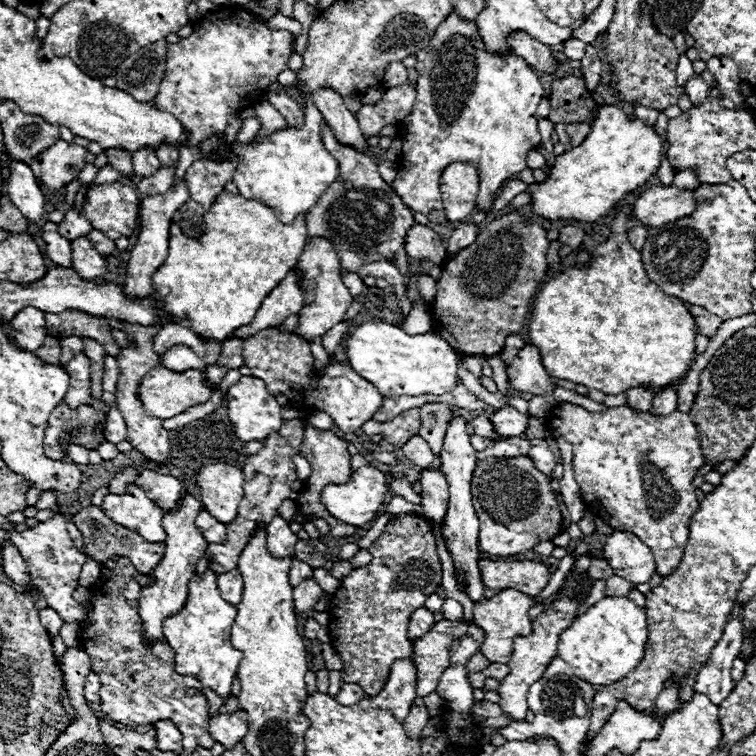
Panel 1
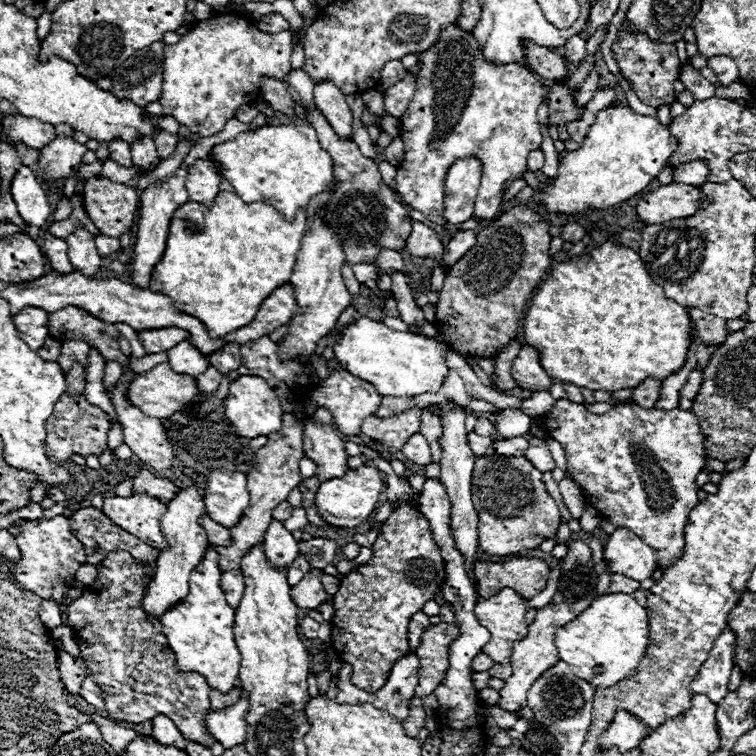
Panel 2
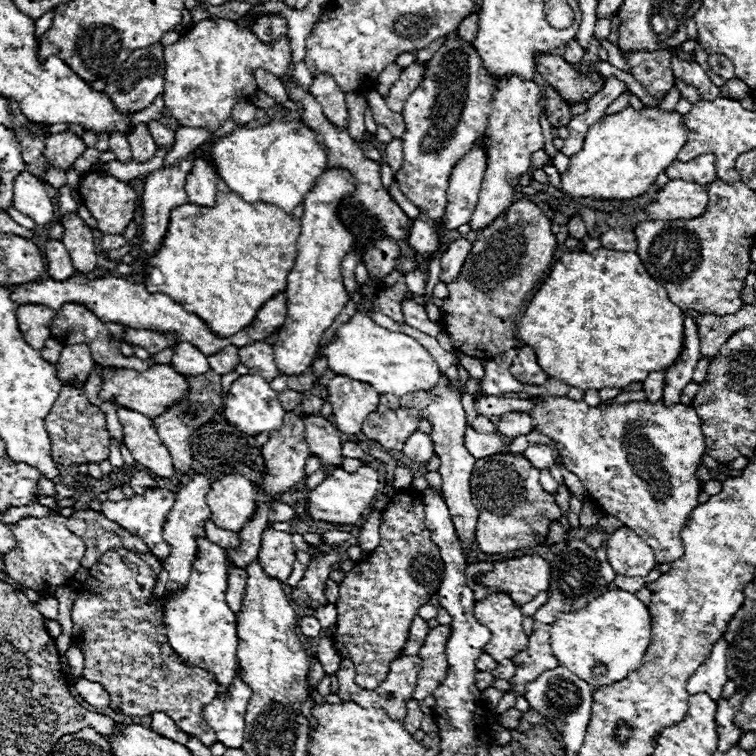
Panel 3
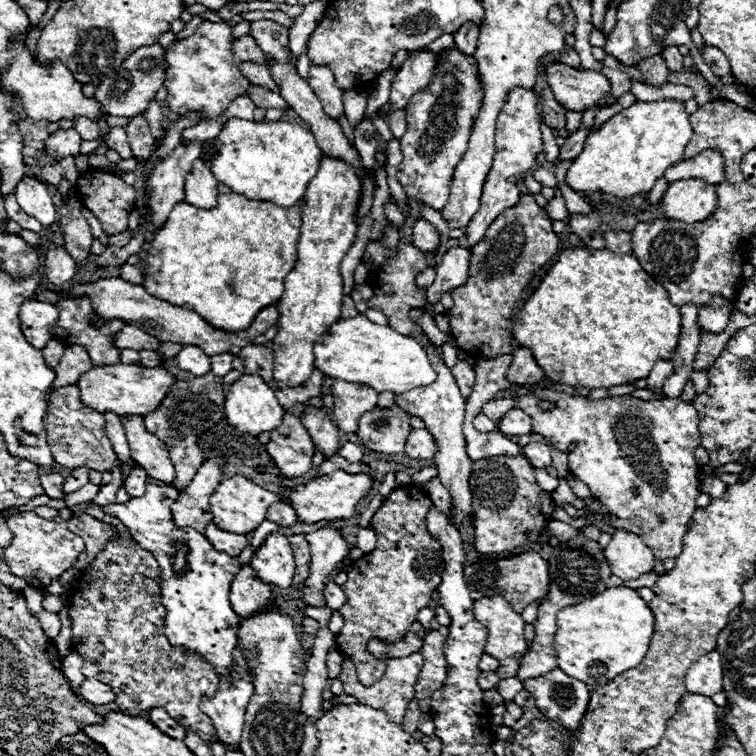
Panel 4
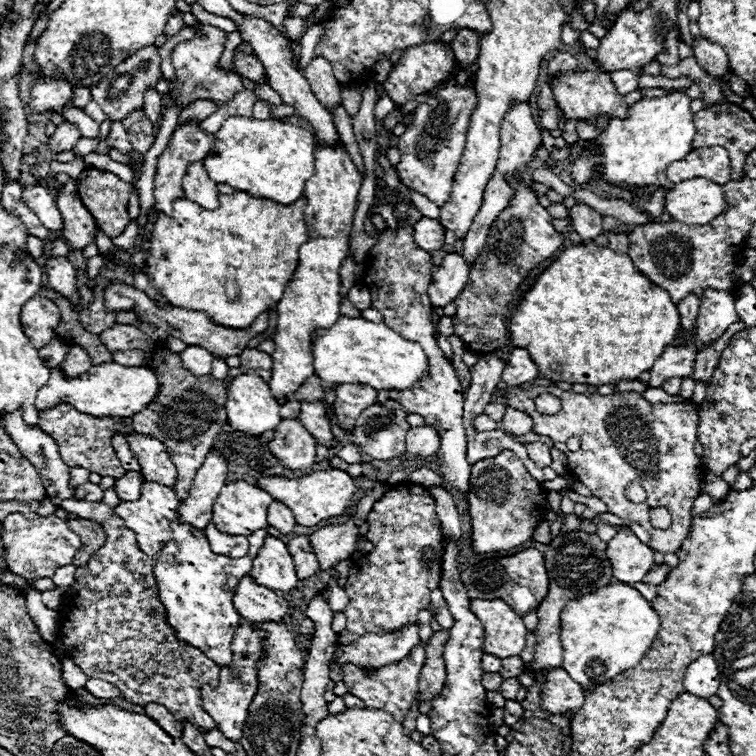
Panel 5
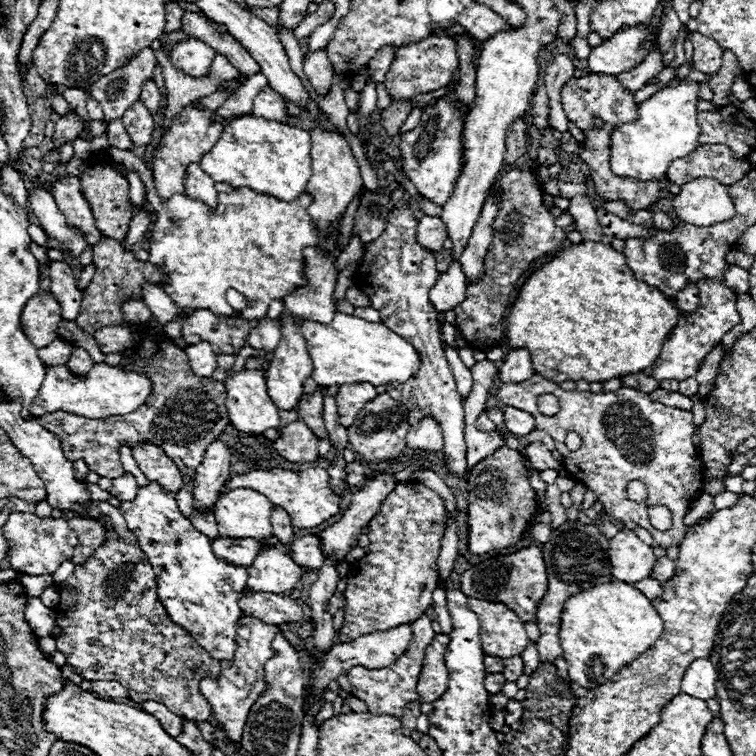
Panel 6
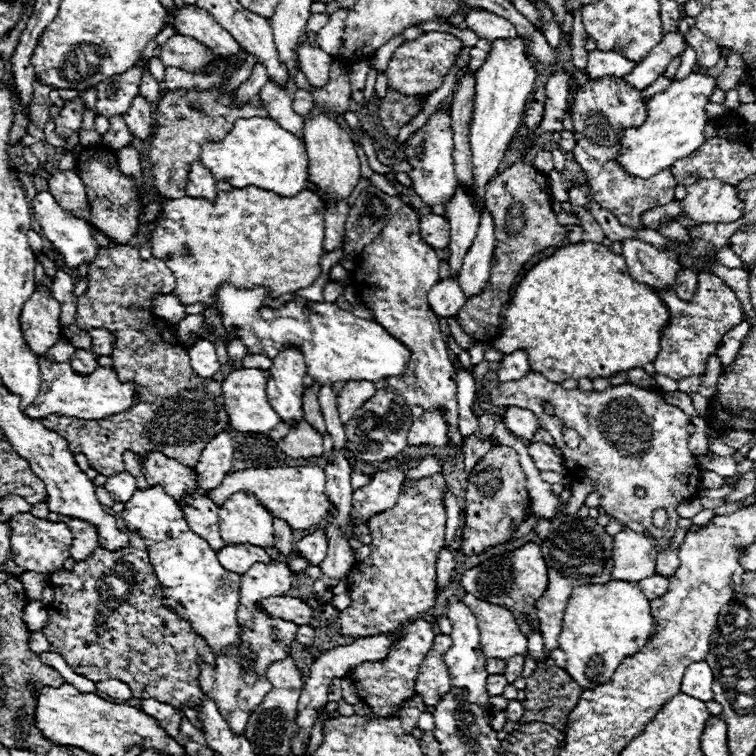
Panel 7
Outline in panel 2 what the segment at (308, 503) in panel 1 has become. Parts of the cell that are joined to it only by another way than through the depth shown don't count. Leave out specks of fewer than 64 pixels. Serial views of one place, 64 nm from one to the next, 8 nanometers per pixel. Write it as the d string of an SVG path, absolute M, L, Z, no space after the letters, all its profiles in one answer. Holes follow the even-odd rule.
M306 420L304 426L304 454L316 464L318 482L342 478L348 472L348 454L338 430L312 420Z

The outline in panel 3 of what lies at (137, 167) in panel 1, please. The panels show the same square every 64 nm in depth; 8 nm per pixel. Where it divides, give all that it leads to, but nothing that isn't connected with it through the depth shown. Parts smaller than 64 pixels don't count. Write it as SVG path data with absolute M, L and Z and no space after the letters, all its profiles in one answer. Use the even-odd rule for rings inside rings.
M138 122L138 124L132 128L132 132L130 132L128 138L130 138L130 146L132 146L132 158L134 158L136 162L146 162L146 160L150 160L150 158L156 154L156 150L158 150L158 146L156 146L154 138L150 136L148 126L146 126L144 122Z

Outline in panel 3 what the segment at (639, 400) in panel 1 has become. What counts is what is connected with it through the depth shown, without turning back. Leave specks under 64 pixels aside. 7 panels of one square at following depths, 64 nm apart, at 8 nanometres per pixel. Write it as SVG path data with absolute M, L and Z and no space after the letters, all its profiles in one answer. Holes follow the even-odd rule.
M652 372L642 384L642 392L646 394L646 400L648 402L660 402L660 394L662 394L662 388L664 388L664 378L666 378L666 372Z

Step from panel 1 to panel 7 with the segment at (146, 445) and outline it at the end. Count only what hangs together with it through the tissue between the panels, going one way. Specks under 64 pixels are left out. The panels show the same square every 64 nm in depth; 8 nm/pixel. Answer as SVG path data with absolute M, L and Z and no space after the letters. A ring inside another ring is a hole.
M150 452L148 456L138 456L150 486L162 486L166 494L178 502L186 494L186 488L196 488L196 472L182 466L174 458L166 458L162 452Z

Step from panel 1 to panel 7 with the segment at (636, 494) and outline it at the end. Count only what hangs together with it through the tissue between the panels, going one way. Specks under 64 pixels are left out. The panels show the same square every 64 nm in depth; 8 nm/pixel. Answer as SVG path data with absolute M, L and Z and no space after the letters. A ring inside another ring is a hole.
M530 372L526 374L526 378L520 378L518 382L504 382L498 384L492 392L490 392L490 400L496 406L516 406L516 408L526 408L530 412L536 414L538 424L542 430L550 432L554 442L560 446L562 452L562 460L564 466L578 478L578 480L592 480L596 484L596 492L602 496L600 500L600 508L602 512L606 512L608 516L616 518L618 522L626 524L626 522L638 522L642 524L656 540L672 540L676 536L678 526L678 504L688 502L690 498L694 500L700 492L700 466L696 462L696 456L690 452L688 448L688 424L690 424L690 416L684 414L680 408L670 406L662 400L662 396L658 392L648 392L642 390L640 386L634 384L620 384L614 388L608 388L604 392L594 392L594 390L564 390L560 384L546 380L540 372ZM548 400L554 406L554 416L548 416L542 408L542 402ZM562 428L572 428L580 434L582 442L578 448L568 448L562 440ZM642 486L646 490L644 498L636 498L634 496L634 488ZM656 508L666 508L668 510L668 526L664 530L654 528L652 524L652 510Z

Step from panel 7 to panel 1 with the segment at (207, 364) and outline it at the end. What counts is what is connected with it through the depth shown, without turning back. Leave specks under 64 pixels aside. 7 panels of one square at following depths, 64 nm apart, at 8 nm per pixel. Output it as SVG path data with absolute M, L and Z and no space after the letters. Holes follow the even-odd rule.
M172 346L162 354L162 364L168 370L188 370L188 368L206 368L206 364L188 348L188 346Z

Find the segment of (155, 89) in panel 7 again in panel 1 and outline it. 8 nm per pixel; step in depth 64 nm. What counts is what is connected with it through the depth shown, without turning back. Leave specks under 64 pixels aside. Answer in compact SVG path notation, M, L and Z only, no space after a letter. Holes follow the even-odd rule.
M164 144L164 146L160 146L160 150L158 150L158 160L160 160L162 166L172 166L172 164L178 164L180 154L178 154L178 150L176 150L174 146Z

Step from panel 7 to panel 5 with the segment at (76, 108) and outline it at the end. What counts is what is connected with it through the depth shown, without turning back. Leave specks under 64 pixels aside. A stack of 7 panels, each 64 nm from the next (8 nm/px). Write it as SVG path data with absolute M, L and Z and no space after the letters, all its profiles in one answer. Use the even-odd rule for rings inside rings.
M66 122L66 124L60 124L60 126L56 128L56 132L50 136L48 148L50 148L54 154L64 152L64 150L74 150L74 146L76 146L78 140L80 140L80 130L78 130L74 124Z

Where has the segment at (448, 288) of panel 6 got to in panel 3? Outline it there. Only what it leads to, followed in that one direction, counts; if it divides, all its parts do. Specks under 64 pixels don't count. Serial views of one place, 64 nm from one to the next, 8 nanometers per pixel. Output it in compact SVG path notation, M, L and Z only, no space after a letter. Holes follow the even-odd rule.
M458 238L442 252L442 260L440 260L440 264L442 264L440 280L442 282L452 282L458 278L458 270L462 268L462 262L470 254L470 248L472 248L470 240Z

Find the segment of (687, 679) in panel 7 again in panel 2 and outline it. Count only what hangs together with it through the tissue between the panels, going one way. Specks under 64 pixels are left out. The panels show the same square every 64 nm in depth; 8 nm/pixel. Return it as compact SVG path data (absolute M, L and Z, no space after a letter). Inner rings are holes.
M726 626L726 630L714 642L710 658L700 666L698 676L690 684L692 694L706 694L716 704L728 694L734 646L736 646L736 634L730 630L730 626Z

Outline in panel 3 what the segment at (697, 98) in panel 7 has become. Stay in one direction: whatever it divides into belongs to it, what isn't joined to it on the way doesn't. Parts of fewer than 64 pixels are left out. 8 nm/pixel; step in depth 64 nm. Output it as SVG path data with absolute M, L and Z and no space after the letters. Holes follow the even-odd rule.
M632 106L624 108L622 112L602 116L594 126L590 126L586 140L584 140L584 150L574 154L570 158L568 170L560 178L560 192L566 202L578 202L582 198L590 200L628 200L636 198L642 192L646 192L658 174L662 174L674 160L680 148L686 142L686 126L680 122L682 116L676 114L674 110L664 114L658 110L658 106L648 106L646 110L634 110Z

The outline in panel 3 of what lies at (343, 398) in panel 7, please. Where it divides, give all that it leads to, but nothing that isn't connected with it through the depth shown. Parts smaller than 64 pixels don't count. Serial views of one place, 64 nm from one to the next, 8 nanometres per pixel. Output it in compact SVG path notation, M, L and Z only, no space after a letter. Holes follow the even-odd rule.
M338 374L328 382L326 400L332 404L332 422L340 432L350 436L360 432L370 412L376 412L380 394L366 382Z

